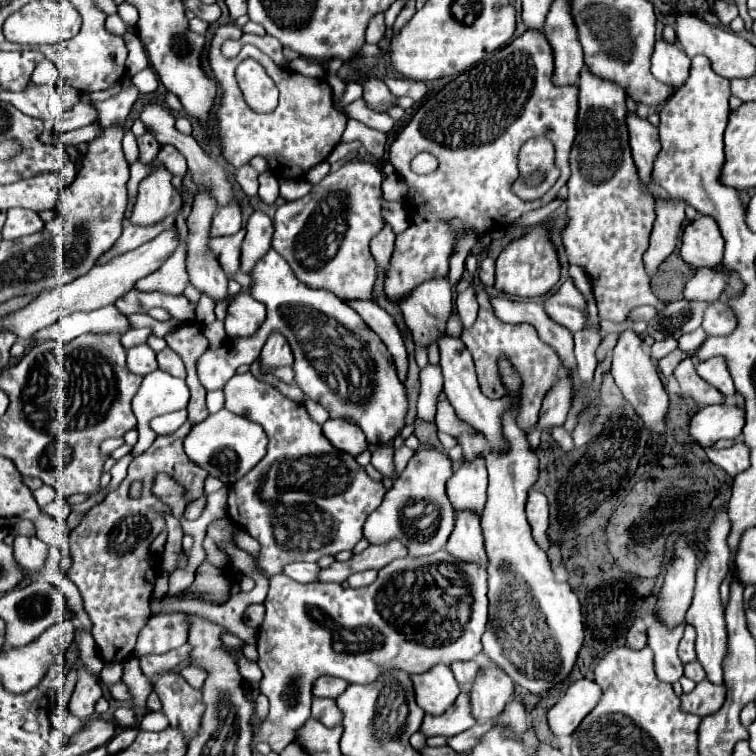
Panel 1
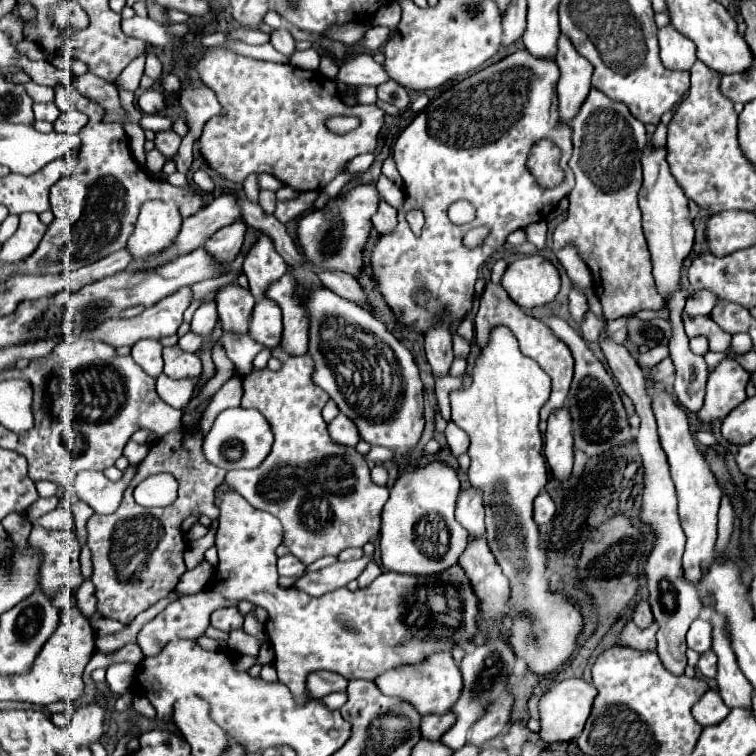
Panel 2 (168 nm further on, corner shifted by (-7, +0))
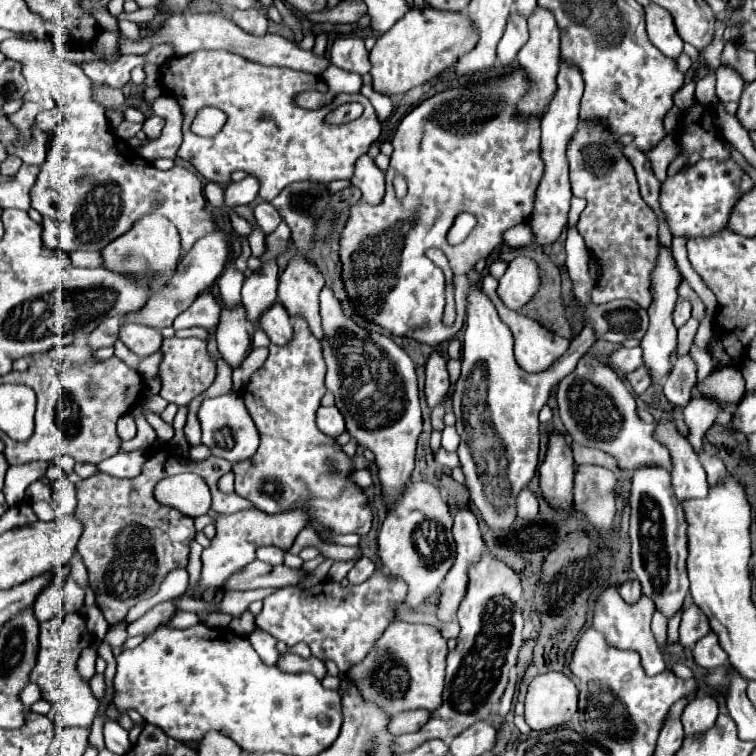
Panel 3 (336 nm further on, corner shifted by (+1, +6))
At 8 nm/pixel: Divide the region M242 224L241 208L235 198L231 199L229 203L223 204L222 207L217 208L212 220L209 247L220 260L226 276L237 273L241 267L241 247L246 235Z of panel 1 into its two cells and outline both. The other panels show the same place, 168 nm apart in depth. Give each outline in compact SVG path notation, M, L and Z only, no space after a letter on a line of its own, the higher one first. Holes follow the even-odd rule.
M233 198L229 203L217 208L210 228L210 237L233 235L243 227L242 224L240 205Z
M241 228L233 235L213 237L210 239L209 247L220 260L226 276L233 275L233 273L237 273L240 270L241 247L245 235L245 229Z

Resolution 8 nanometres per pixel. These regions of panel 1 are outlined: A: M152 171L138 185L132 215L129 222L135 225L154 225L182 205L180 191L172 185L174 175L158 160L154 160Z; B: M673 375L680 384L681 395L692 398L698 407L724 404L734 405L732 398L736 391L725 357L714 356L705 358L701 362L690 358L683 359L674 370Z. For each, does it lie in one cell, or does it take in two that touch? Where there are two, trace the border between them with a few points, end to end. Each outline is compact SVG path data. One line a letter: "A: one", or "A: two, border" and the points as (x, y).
A: one
B: two, border (696, 361), (695, 371), (731, 399)

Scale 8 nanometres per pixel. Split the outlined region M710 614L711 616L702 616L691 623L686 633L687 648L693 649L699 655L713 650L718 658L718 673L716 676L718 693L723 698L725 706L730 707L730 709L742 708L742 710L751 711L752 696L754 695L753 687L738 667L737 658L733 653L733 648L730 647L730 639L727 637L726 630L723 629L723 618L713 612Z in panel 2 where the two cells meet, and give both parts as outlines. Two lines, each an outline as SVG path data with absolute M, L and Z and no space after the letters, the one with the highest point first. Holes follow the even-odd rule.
M711 612L707 619L712 623L713 642L712 650L717 654L718 673L716 682L718 693L725 706L742 708L742 710L752 710L752 696L754 690L745 674L739 669L737 658L730 647L730 639L727 637L726 630L723 629L723 618Z
M707 617L695 619L686 633L687 648L693 649L699 655L712 650L713 627Z

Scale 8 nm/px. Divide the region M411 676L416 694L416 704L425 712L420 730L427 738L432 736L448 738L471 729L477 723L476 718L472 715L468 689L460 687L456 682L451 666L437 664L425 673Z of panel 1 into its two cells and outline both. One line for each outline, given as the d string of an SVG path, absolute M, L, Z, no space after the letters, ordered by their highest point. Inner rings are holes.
M437 664L425 673L411 676L416 704L427 715L442 715L454 704L462 690L462 687L456 682L451 666Z
M462 688L454 704L442 715L425 714L420 730L427 738L432 736L448 738L471 729L476 723L476 718L472 715L468 689Z

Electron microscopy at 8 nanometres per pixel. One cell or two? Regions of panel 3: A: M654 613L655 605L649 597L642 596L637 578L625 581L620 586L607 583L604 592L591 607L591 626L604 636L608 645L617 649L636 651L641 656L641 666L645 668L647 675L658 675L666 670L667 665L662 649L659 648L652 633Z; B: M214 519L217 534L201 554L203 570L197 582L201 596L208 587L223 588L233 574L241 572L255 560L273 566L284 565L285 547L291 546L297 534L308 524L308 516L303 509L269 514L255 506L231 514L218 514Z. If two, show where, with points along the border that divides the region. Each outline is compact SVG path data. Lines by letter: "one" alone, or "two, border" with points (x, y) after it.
A: two, border (618, 586), (619, 595), (627, 603), (634, 603), (641, 595)
B: two, border (284, 547), (279, 545), (261, 545), (255, 550), (256, 559)

